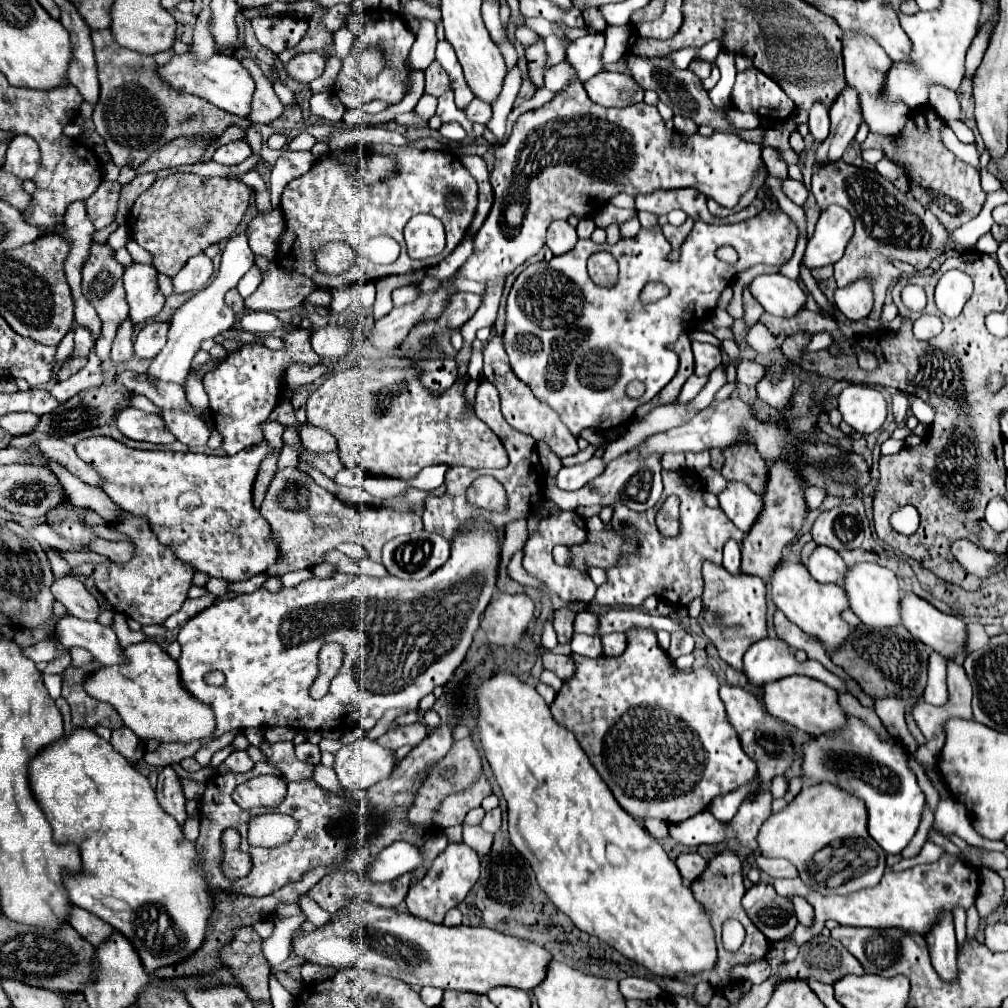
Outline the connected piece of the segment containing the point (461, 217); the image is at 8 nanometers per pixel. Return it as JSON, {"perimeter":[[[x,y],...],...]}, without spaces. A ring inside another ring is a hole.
{"perimeter":[[[367,144],[367,146],[351,146],[343,152],[343,160],[335,158],[331,154],[319,158],[307,174],[301,178],[289,182],[281,196],[281,212],[285,216],[285,230],[279,236],[279,254],[277,262],[291,260],[295,264],[279,264],[289,272],[299,272],[307,276],[315,288],[331,290],[337,286],[355,286],[365,280],[377,280],[391,274],[407,274],[417,270],[427,270],[441,260],[445,260],[455,246],[465,238],[465,232],[475,216],[479,202],[477,182],[475,178],[465,170],[457,154],[443,152],[443,150],[417,150],[417,148],[395,148],[385,144]],[[363,154],[381,154],[395,162],[395,174],[389,180],[383,180],[373,186],[363,186],[359,180],[355,180],[349,172],[351,168],[361,160]],[[445,192],[461,192],[465,198],[465,208],[461,214],[453,214],[445,210]],[[415,214],[433,214],[439,216],[439,220],[445,226],[447,232],[447,252],[441,252],[437,258],[427,260],[413,260],[407,256],[405,240],[403,240],[403,228]],[[375,236],[391,236],[401,244],[401,254],[393,264],[379,266],[367,258],[359,258],[355,266],[343,276],[325,276],[317,272],[313,264],[313,252],[317,246],[329,242],[329,240],[345,240],[353,246],[359,246],[369,238]]]}

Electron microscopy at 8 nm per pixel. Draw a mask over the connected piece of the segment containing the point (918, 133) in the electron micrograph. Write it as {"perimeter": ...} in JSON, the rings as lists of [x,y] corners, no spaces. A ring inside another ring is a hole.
{"perimeter":[[[921,106],[919,110],[913,110],[909,114],[905,128],[895,142],[893,138],[881,138],[879,134],[869,132],[867,140],[861,144],[861,150],[869,150],[869,148],[883,150],[883,154],[887,154],[889,160],[903,166],[903,170],[909,176],[909,194],[925,208],[931,208],[947,232],[953,232],[955,228],[967,224],[981,212],[985,202],[985,192],[979,182],[979,172],[973,166],[959,160],[943,144],[941,130],[945,126],[947,124],[943,122],[943,118],[937,116],[937,112],[931,106]],[[935,174],[943,174],[943,176],[937,176],[935,182]]]}

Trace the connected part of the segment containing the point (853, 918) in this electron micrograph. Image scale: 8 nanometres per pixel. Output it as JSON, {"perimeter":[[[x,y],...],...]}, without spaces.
{"perimeter":[[[951,854],[941,856],[939,862],[913,866],[901,872],[885,870],[881,882],[873,888],[861,888],[849,896],[823,896],[815,890],[809,890],[809,886],[803,884],[801,878],[793,880],[775,880],[775,890],[781,896],[803,896],[813,908],[815,908],[815,920],[811,926],[799,924],[795,932],[789,936],[789,940],[781,940],[775,944],[777,950],[787,950],[789,944],[801,946],[805,940],[821,934],[823,924],[833,918],[841,926],[869,926],[869,928],[891,928],[897,926],[901,930],[913,930],[919,934],[925,934],[931,926],[931,922],[937,918],[941,910],[951,910],[955,906],[969,908],[977,894],[979,894],[979,874],[961,858],[955,858]]]}

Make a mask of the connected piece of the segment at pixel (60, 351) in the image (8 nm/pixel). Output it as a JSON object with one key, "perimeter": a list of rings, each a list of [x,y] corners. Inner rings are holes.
{"perimeter":[[[72,327],[58,345],[54,365],[72,356],[74,348],[74,332],[75,328]]]}

